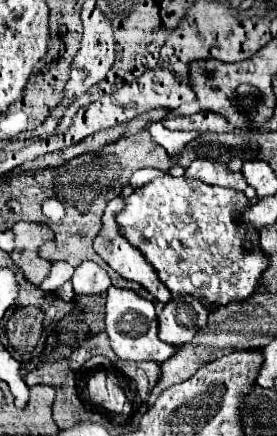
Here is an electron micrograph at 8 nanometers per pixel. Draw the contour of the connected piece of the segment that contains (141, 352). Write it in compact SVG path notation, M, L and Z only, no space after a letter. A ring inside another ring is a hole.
M108 289L106 301L106 333L110 337L110 347L122 361L156 361L162 363L174 355L174 347L158 339L156 307L152 301L140 297L130 289Z

